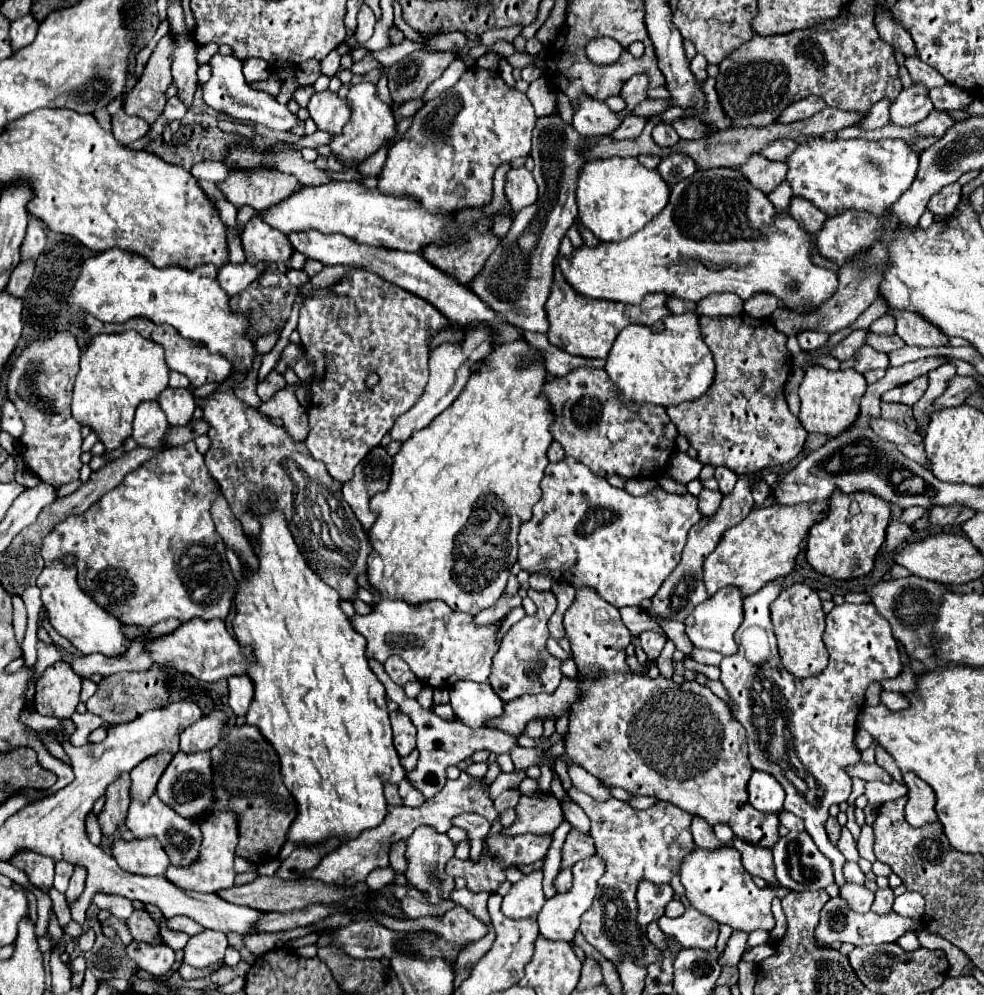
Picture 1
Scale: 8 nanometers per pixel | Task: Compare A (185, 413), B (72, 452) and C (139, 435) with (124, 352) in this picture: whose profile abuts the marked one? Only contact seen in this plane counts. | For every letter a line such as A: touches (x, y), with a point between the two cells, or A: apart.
A: touches (161, 391)
B: touches (72, 393)
C: touches (135, 411)

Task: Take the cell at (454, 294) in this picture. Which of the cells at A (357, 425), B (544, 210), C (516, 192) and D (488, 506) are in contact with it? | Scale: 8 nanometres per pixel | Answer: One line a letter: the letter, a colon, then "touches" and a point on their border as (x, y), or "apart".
A: touches (412, 293)
B: touches (493, 309)
C: apart
D: touches (510, 341)

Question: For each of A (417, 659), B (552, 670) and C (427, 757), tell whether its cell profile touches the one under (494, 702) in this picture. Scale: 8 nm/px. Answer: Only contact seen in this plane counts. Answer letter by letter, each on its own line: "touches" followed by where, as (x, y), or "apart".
A: touches (467, 680)
B: touches (496, 692)
C: touches (469, 726)

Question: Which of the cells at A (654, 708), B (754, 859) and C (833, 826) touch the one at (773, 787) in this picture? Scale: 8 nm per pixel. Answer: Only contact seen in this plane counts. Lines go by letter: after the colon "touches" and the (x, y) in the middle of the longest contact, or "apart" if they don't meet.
A: touches (751, 803)
B: apart
C: apart

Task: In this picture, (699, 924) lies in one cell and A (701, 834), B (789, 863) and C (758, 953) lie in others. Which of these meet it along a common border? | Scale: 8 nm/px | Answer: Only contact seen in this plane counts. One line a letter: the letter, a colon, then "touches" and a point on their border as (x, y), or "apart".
A: apart
B: apart
C: apart

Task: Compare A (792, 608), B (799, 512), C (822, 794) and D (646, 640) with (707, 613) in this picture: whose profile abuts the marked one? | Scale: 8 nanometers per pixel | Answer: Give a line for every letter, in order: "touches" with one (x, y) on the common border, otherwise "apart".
A: apart
B: touches (729, 585)
C: touches (736, 630)
D: apart

